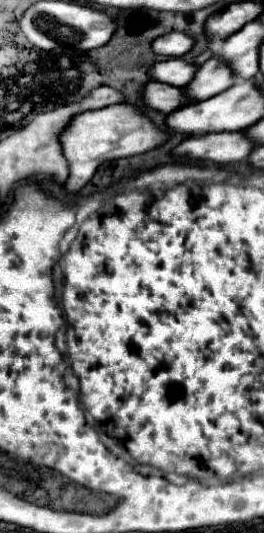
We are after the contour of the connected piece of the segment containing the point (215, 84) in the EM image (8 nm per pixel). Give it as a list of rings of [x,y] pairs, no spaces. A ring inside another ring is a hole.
[[[211,57],[207,63],[203,63],[195,71],[191,83],[187,87],[181,87],[181,91],[187,101],[195,103],[195,101],[203,101],[225,91],[231,85],[231,79],[233,79],[231,69],[219,59]]]

